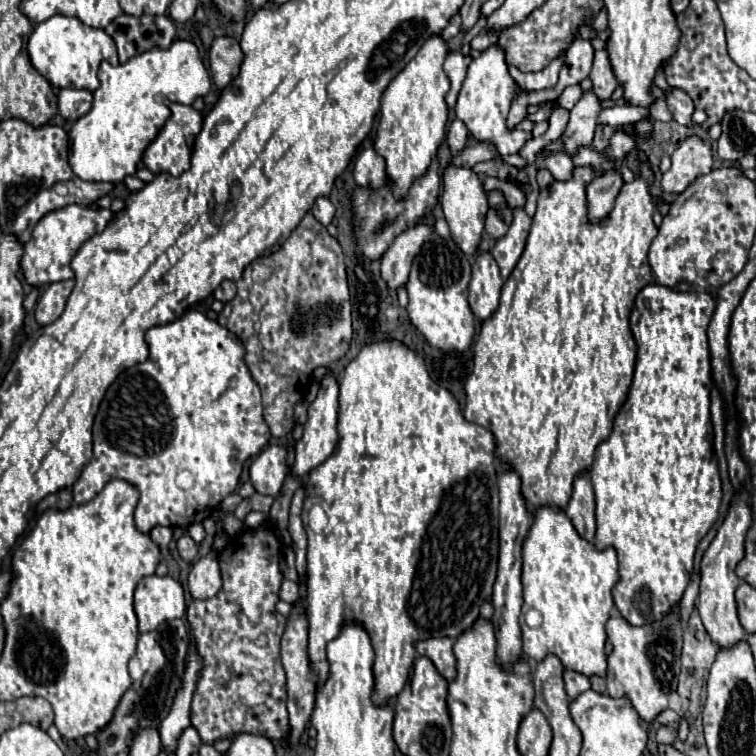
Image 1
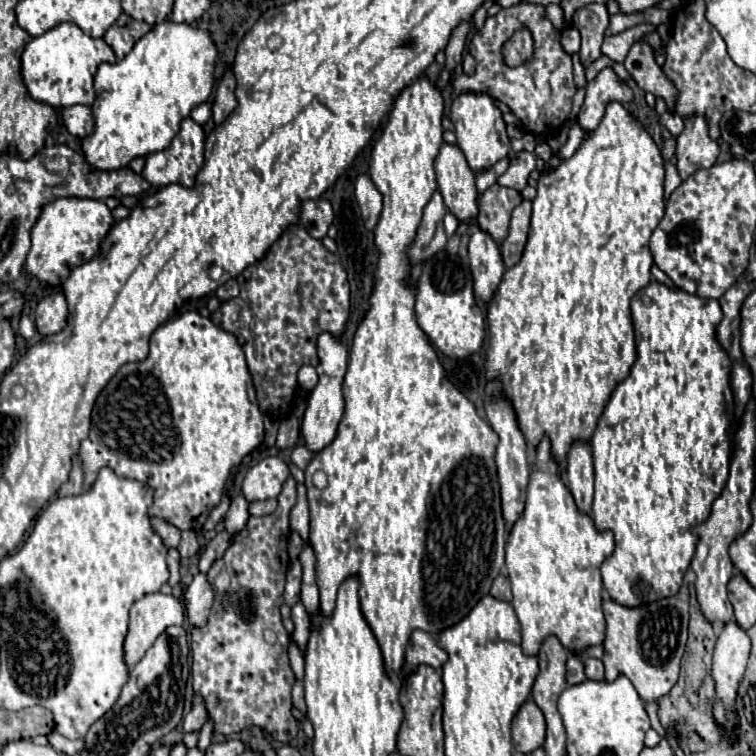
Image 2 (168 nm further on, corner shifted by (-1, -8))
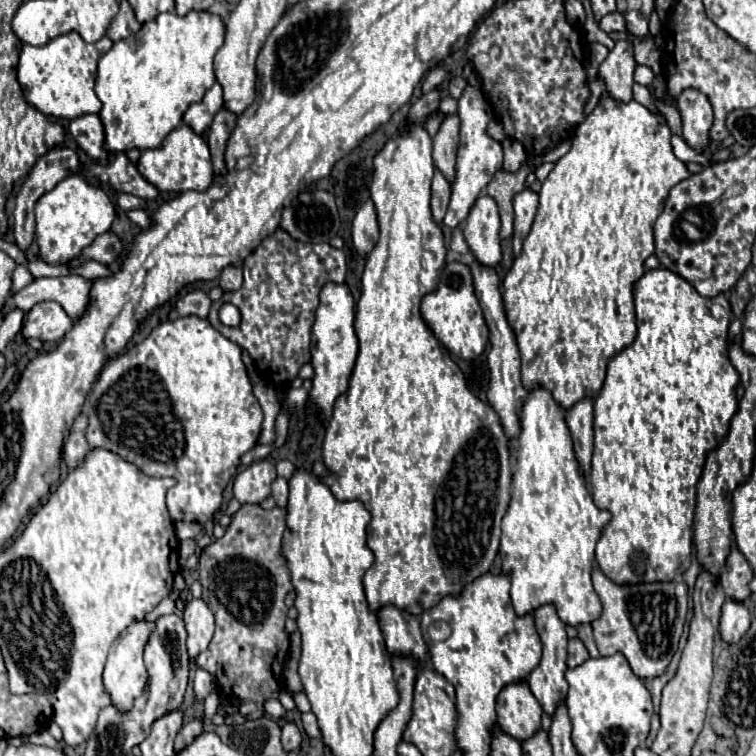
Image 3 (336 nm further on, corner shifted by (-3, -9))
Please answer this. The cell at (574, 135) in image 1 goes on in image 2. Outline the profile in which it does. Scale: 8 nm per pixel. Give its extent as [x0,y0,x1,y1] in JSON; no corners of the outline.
[577,68,633,134]

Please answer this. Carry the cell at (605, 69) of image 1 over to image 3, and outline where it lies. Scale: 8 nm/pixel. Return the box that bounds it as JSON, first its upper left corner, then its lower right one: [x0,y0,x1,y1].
[503,103,691,409]

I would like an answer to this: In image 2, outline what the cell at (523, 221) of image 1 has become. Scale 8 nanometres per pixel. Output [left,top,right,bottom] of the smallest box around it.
[499,200,531,268]

